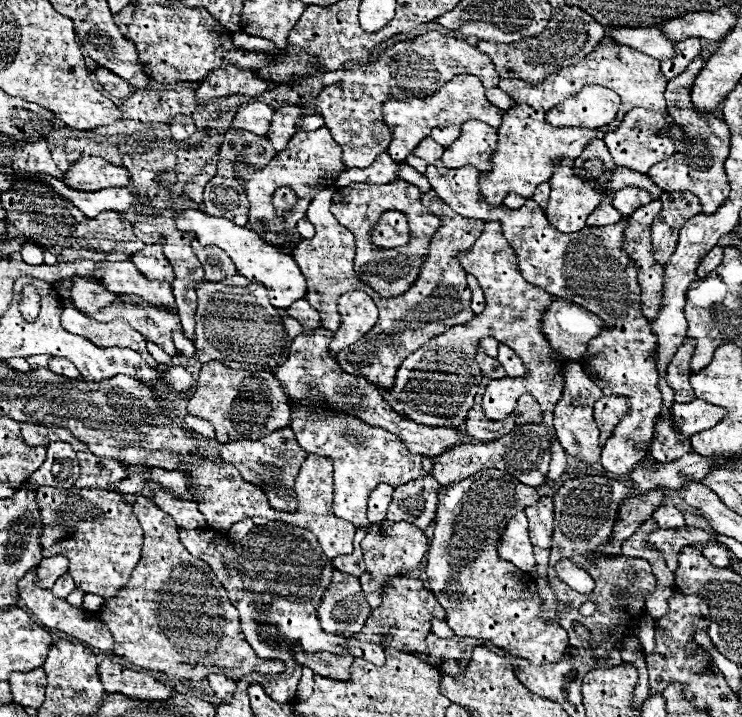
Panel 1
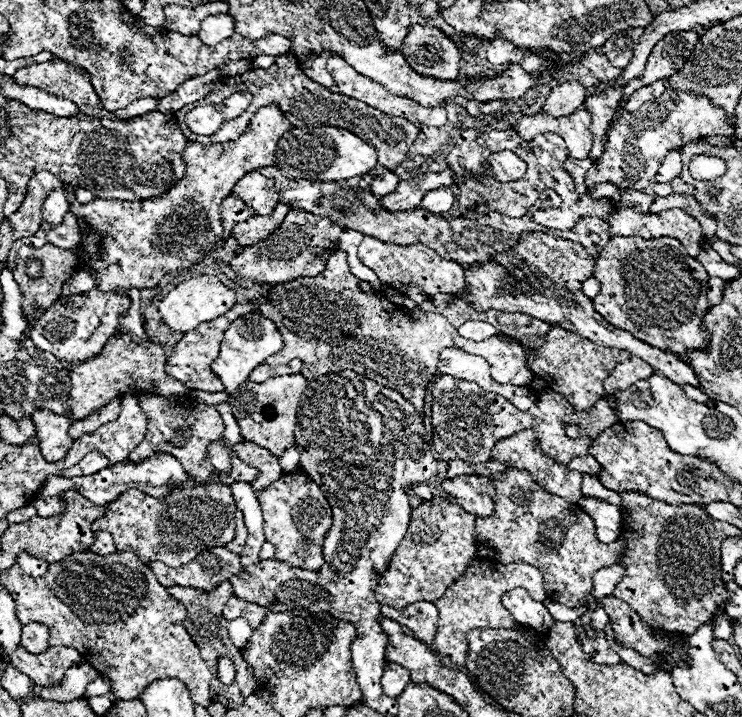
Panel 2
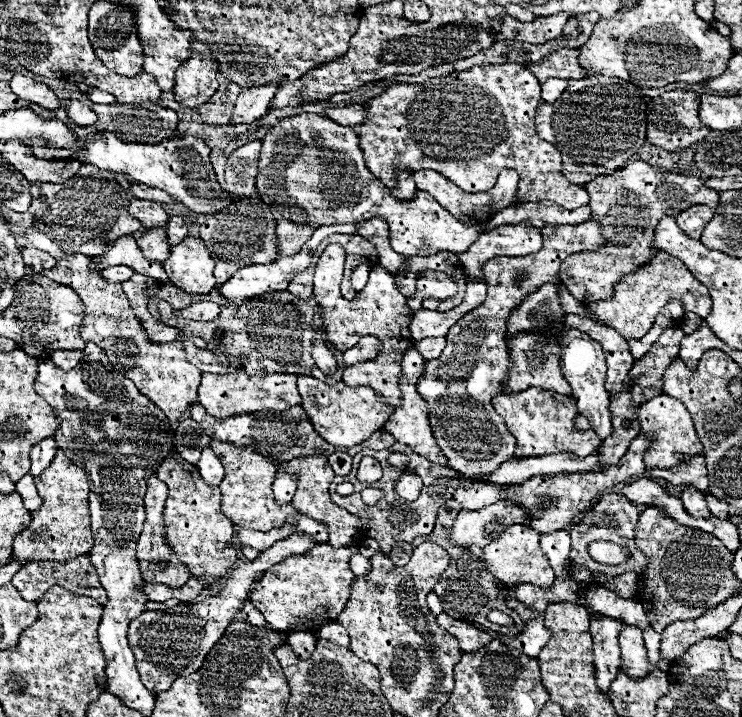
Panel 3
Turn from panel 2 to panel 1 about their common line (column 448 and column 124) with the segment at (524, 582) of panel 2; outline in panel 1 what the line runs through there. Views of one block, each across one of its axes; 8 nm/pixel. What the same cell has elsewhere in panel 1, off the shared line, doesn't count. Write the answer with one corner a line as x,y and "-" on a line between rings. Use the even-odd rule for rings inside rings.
138,496
134,504
134,514
144,530
144,548
138,566
132,572
126,588
114,600
106,600
98,612
98,620
106,624
112,634
114,646
112,654
126,658
130,664
140,666
144,670
154,670
166,674
168,680
192,680
200,682
210,676
210,672
226,672
234,674
234,682
242,680
250,672
262,674
278,674
284,672
284,664
280,660
264,660
254,654
250,644
246,642
240,630
238,610
226,596
226,590
210,570
210,566
186,552
186,548
178,540
178,526
172,516
162,512
150,498

